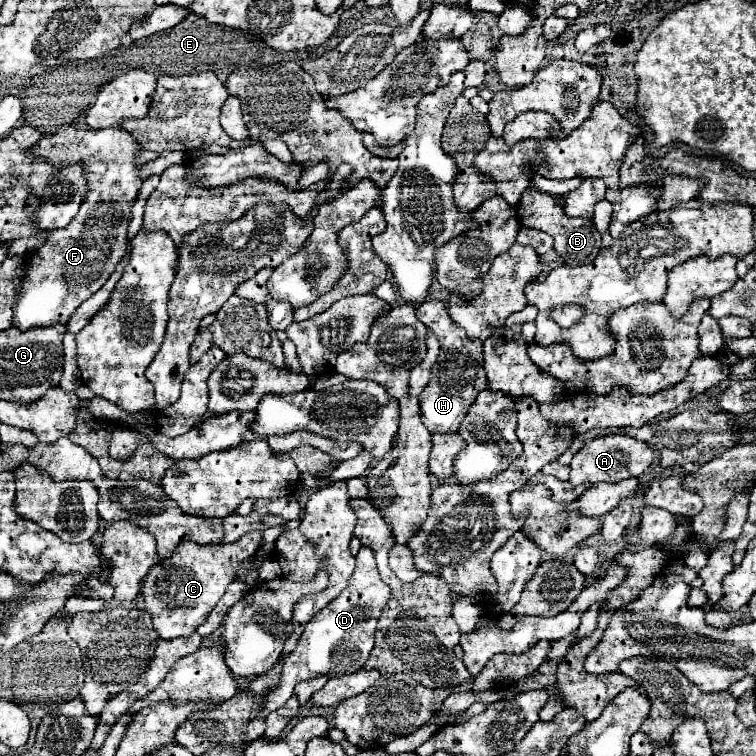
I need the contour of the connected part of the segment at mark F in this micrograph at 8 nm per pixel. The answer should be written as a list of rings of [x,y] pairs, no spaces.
[[[66,126],[66,130],[56,134],[44,132],[42,138],[28,148],[28,156],[32,160],[42,158],[58,166],[82,162],[88,194],[74,220],[62,230],[50,230],[46,242],[28,254],[28,268],[12,308],[12,324],[18,330],[68,324],[74,310],[102,288],[116,264],[126,254],[126,228],[142,182],[152,174],[162,174],[168,166],[182,164],[186,158],[186,154],[180,152],[162,152],[156,160],[138,168],[134,164],[134,156],[138,152],[140,148],[126,130],[84,130],[76,126]]]

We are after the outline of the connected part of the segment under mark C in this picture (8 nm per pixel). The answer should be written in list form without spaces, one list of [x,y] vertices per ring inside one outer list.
[[[240,540],[216,548],[182,542],[172,558],[160,560],[156,566],[152,566],[152,570],[144,578],[142,600],[160,638],[170,640],[178,636],[190,636],[208,618],[212,608],[226,592],[226,586],[236,578],[240,562],[244,562],[244,558],[250,558],[248,548],[240,550],[240,546]]]

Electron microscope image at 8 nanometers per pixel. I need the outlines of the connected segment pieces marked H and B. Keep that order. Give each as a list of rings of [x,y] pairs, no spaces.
[[[426,300],[420,304],[420,308],[416,310],[416,316],[420,322],[424,322],[440,340],[440,354],[438,354],[438,362],[436,366],[432,366],[432,378],[426,386],[426,390],[422,390],[420,394],[420,408],[422,408],[422,422],[426,424],[426,428],[434,434],[446,434],[446,432],[456,432],[462,418],[466,416],[470,404],[474,402],[476,394],[480,390],[488,388],[488,380],[482,368],[482,342],[472,342],[462,328],[458,328],[448,312],[444,302],[440,300]]]
[[[533,187],[528,188],[521,196],[521,200],[516,206],[517,217],[522,226],[526,228],[536,228],[554,238],[554,250],[558,256],[562,256],[564,264],[576,266],[576,264],[590,264],[602,244],[600,244],[600,232],[590,220],[584,218],[570,218],[564,214],[564,210],[556,202],[556,196],[536,190]]]

